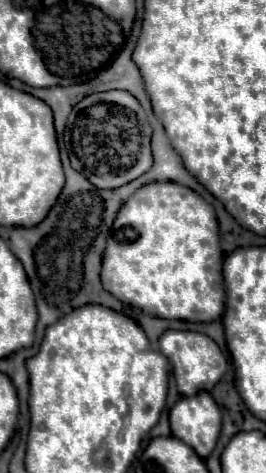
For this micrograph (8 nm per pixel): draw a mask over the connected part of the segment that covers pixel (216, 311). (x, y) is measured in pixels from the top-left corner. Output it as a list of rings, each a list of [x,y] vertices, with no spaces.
[[[150,182],[118,210],[102,256],[102,284],[118,300],[166,320],[212,322],[224,310],[222,250],[214,208],[176,182]]]

